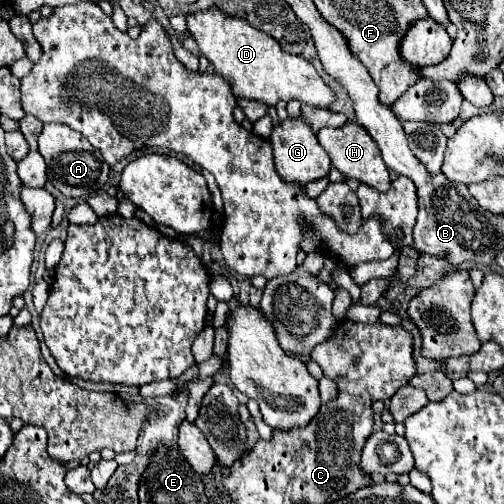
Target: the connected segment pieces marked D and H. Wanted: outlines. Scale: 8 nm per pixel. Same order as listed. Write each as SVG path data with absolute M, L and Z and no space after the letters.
M220 8L194 12L186 18L186 22L188 30L198 42L200 52L232 86L236 98L260 100L266 106L276 106L280 100L298 100L300 104L310 104L316 108L328 108L336 100L334 90L314 70L312 62L302 56L292 56L284 52L272 36L248 26L246 20L224 16L218 10Z
M346 122L340 128L322 128L318 134L318 142L320 146L326 150L326 154L332 160L332 166L344 174L344 178L356 178L362 184L368 184L372 188L376 188L378 192L386 192L388 184L390 184L390 174L388 168L380 156L380 150L376 146L376 142L372 140L372 136L368 136L366 128L358 126L356 122Z

